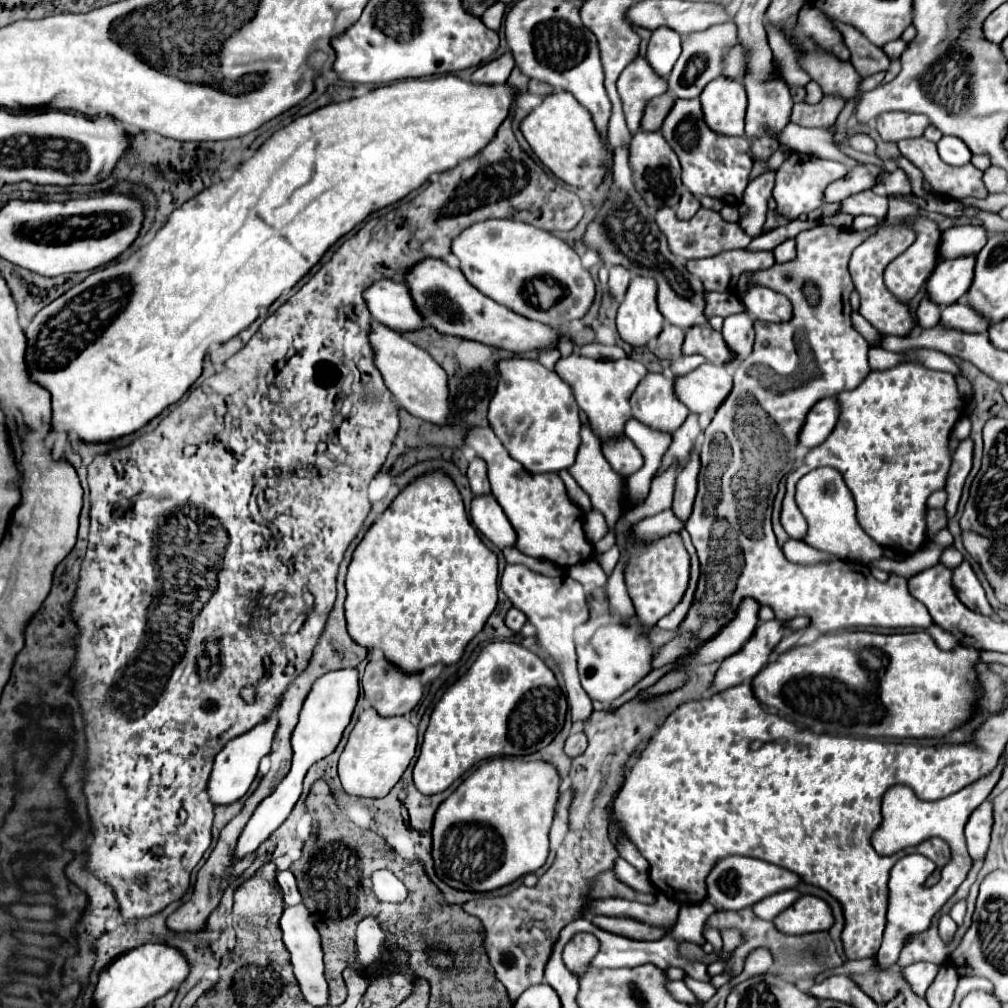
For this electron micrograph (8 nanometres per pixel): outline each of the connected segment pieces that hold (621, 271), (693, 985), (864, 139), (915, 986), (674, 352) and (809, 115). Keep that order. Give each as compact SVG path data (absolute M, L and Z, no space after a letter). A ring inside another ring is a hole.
M622 265L610 267L610 281L608 281L608 285L610 285L610 293L612 293L618 301L622 301L626 289L628 289L630 279L632 279L632 273L630 273L626 267L622 267Z
M684 975L684 983L686 983L686 987L688 987L690 991L696 993L696 997L698 997L702 1003L708 1001L708 999L716 993L716 989L714 989L710 983L700 983L700 981L696 981L696 979L688 977L688 975Z
M858 133L858 135L852 135L852 137L846 137L844 139L846 145L850 145L852 149L856 151L862 151L862 153L876 153L876 141L866 135L866 133Z
M914 963L910 967L902 969L906 981L912 985L912 991L920 997L926 995L926 989L930 987L930 981L938 975L938 965L936 963Z
M666 323L662 333L656 337L656 347L652 353L660 359L674 359L680 355L682 341L684 341L684 331Z
M822 97L820 103L796 103L792 109L792 123L802 127L828 127L834 125L846 101L842 97Z

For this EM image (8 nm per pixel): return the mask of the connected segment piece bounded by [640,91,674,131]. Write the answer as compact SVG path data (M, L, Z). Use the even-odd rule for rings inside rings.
M668 91L660 97L654 97L646 109L644 109L644 115L642 115L642 123L640 123L640 129L642 131L658 131L664 117L668 115L668 111L672 109L672 103L674 103L674 95Z

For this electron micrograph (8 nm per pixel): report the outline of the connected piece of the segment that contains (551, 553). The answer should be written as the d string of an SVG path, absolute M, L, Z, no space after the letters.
M490 427L466 429L464 445L470 447L476 453L476 457L482 457L486 461L492 495L518 535L518 551L522 551L528 557L552 561L564 569L576 565L578 561L592 559L594 547L586 539L582 529L582 509L572 503L572 499L566 493L566 485L558 473L534 475L522 469L522 463L514 461L506 453L506 447L502 445L502 441L498 441L496 433Z

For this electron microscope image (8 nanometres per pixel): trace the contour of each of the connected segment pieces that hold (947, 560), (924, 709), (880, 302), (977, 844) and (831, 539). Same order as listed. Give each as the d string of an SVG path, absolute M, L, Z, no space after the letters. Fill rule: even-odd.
M946 547L940 555L940 565L946 565L948 569L956 569L962 563L962 555L954 547Z
M836 631L820 635L812 645L798 645L778 655L774 663L768 663L752 679L752 691L762 705L778 709L782 715L786 713L786 717L794 717L800 727L816 733L874 739L942 737L972 717L974 701L978 697L974 675L974 665L978 659L980 651L962 645L952 651L938 649L926 631L904 635Z
M890 199L890 211L888 211L884 229L878 229L872 237L868 237L860 247L854 249L848 266L852 279L854 279L854 285L856 285L856 291L860 295L860 315L866 317L870 323L874 323L874 327L878 331L890 333L890 335L906 335L912 329L912 317L908 313L906 303L900 303L884 287L883 281L886 265L894 257L898 257L900 253L904 253L912 245L912 241L916 239L916 235L910 229L896 225L898 219L906 219L910 215L918 215L918 207L914 203Z
M984 801L976 807L966 823L966 843L972 859L984 859L990 843L990 827L992 827L992 803Z
M820 467L804 475L796 485L796 503L808 521L808 535L804 541L812 547L820 547L822 551L840 559L856 561L862 565L870 565L873 560L882 557L882 547L874 543L858 525L854 497L836 469Z

